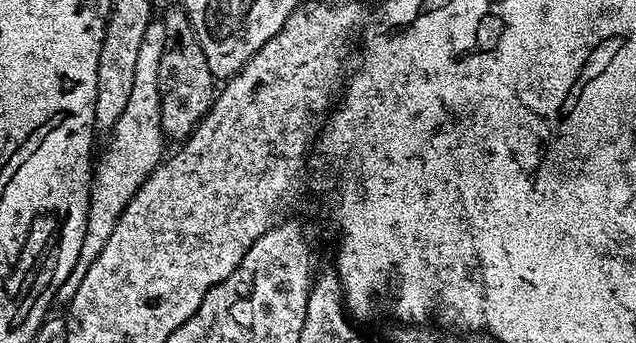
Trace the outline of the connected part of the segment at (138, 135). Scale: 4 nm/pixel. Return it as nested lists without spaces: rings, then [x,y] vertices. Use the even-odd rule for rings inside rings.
[[[153,20],[146,28],[138,50],[136,66],[134,66],[134,86],[130,90],[130,99],[115,123],[115,130],[109,137],[110,150],[97,159],[91,194],[88,200],[87,226],[84,228],[82,249],[79,250],[78,261],[70,272],[70,277],[62,282],[53,300],[55,307],[66,308],[72,303],[78,287],[82,284],[86,273],[93,265],[94,259],[102,252],[106,242],[114,232],[117,220],[123,214],[126,205],[144,184],[153,169],[161,163],[163,132],[161,130],[161,98],[158,82],[158,65],[165,46],[166,30],[162,20]]]

